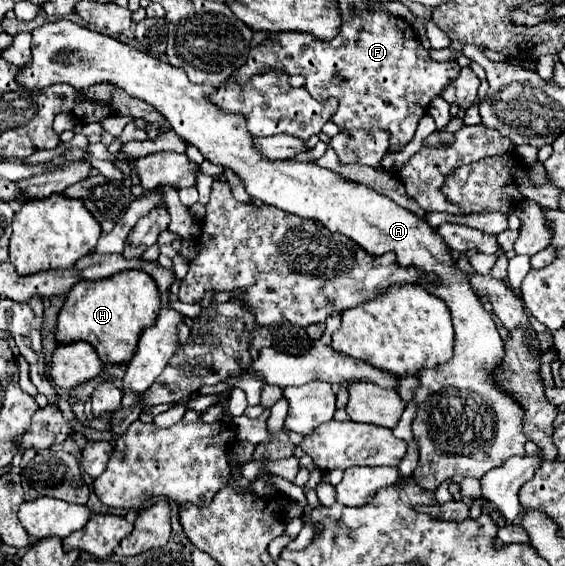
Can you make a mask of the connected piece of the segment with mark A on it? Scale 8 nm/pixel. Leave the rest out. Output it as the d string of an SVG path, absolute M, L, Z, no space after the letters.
M62 18L62 20L50 22L50 24L44 24L44 26L32 30L32 62L18 68L16 82L28 90L46 88L52 84L70 84L74 88L88 88L98 82L112 82L112 84L120 86L126 94L140 98L140 100L148 102L150 106L154 106L162 116L166 116L172 130L178 136L182 136L188 144L196 146L204 154L204 158L208 158L214 164L234 170L244 180L246 192L252 198L258 198L264 204L272 204L284 212L298 214L302 218L314 218L314 220L322 222L330 232L340 232L340 234L352 238L372 256L382 256L386 252L394 252L396 260L402 268L416 268L418 272L436 274L438 276L436 282L430 284L430 282L422 280L422 282L418 282L418 286L426 288L430 294L434 294L436 298L446 302L446 306L452 314L456 342L454 342L454 356L448 362L438 364L434 368L424 368L422 372L418 372L418 388L414 390L414 402L416 402L418 410L416 410L416 418L412 422L412 432L420 444L420 460L418 460L418 468L414 470L414 478L418 480L418 484L422 484L422 488L436 490L440 486L440 482L446 478L452 478L452 476L482 478L492 468L502 466L508 458L526 456L526 450L524 450L526 436L522 432L524 410L518 404L518 400L514 400L512 394L498 388L498 380L496 380L498 366L504 360L504 342L496 330L492 314L484 310L480 296L470 286L468 272L456 268L456 260L450 256L450 248L446 246L442 236L436 232L436 228L428 226L422 218L418 218L410 210L394 204L390 198L386 198L378 192L370 192L370 188L366 188L362 184L342 180L342 176L338 176L332 170L320 168L312 162L294 162L294 160L274 160L272 162L272 160L258 156L256 148L252 146L252 136L246 130L246 120L242 120L242 116L238 116L238 114L218 112L218 108L214 108L214 104L210 104L208 94L214 92L214 88L216 88L214 84L194 84L188 80L188 76L186 76L186 72L182 72L182 68L172 68L168 62L156 60L156 58L148 56L146 52L136 50L134 46L122 44L112 36L82 28L70 20Z

